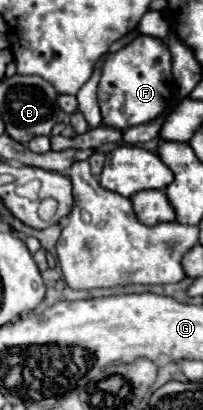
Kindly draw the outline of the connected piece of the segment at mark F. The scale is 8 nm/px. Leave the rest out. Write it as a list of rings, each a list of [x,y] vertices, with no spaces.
[[[138,36],[134,42],[130,42],[116,54],[108,54],[102,64],[102,76],[98,82],[98,104],[100,104],[104,126],[126,130],[130,126],[138,126],[158,118],[172,98],[172,86],[174,86],[174,78],[170,70],[168,46],[162,40],[150,40],[150,36]]]

